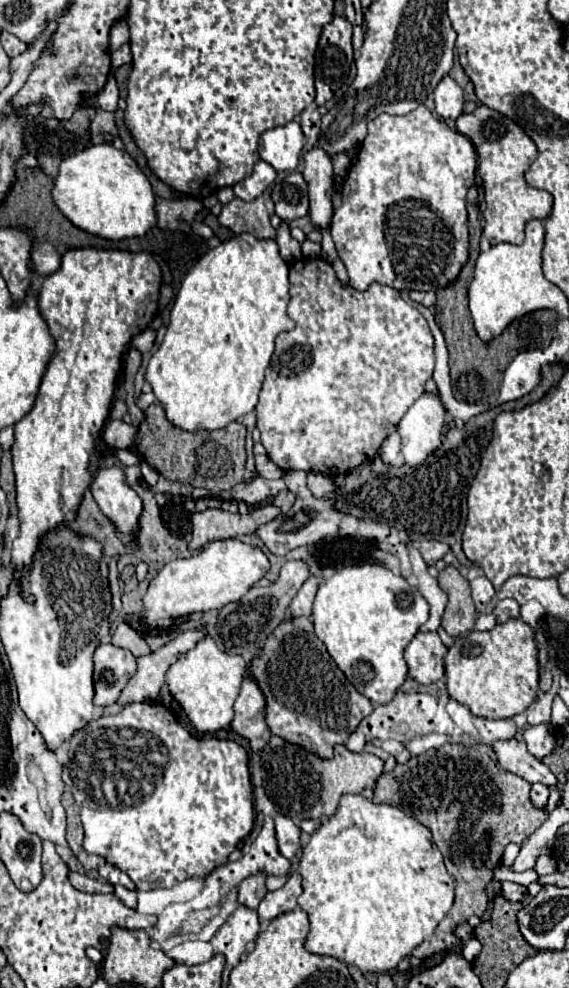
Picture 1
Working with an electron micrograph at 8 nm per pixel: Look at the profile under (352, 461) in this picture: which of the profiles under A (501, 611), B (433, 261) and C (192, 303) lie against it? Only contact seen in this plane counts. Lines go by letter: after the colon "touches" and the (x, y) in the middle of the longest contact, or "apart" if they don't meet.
A: apart
B: touches (371, 284)
C: touches (273, 351)

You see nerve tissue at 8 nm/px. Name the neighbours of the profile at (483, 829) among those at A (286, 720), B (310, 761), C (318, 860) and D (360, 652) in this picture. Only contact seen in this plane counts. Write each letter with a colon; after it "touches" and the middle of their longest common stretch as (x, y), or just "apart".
A: apart
B: touches (376, 779)
C: touches (449, 873)
D: apart

